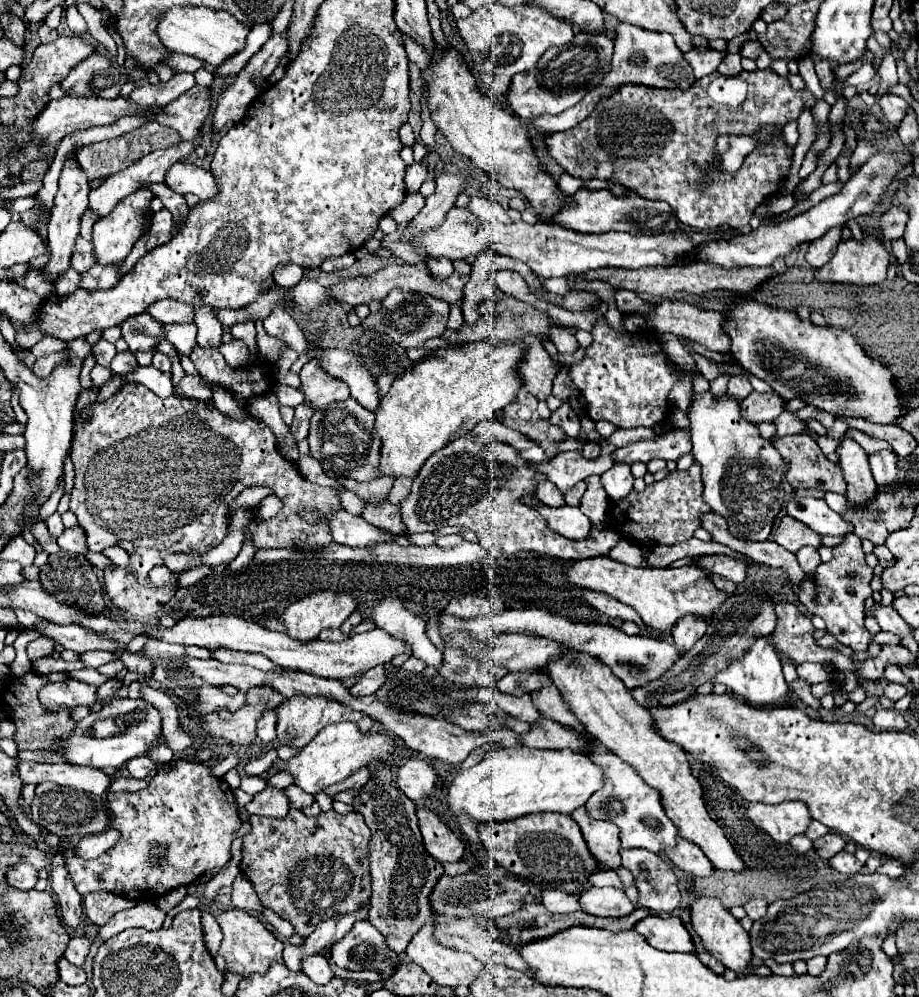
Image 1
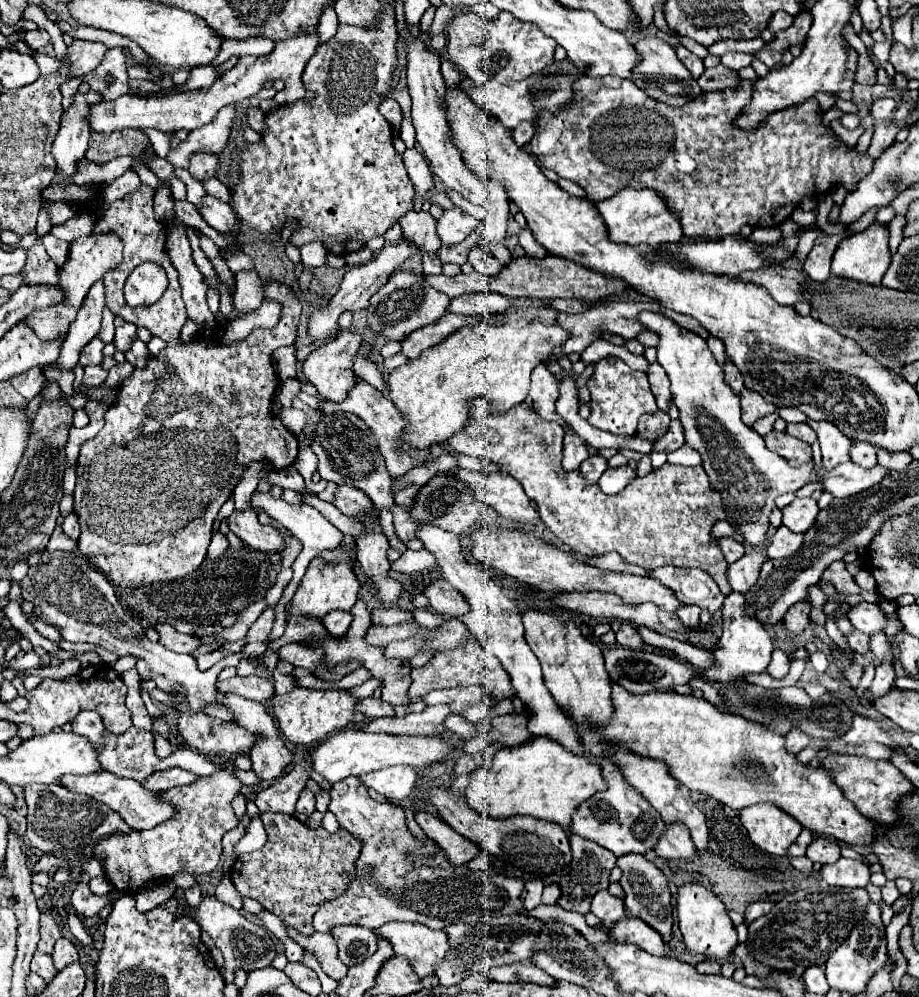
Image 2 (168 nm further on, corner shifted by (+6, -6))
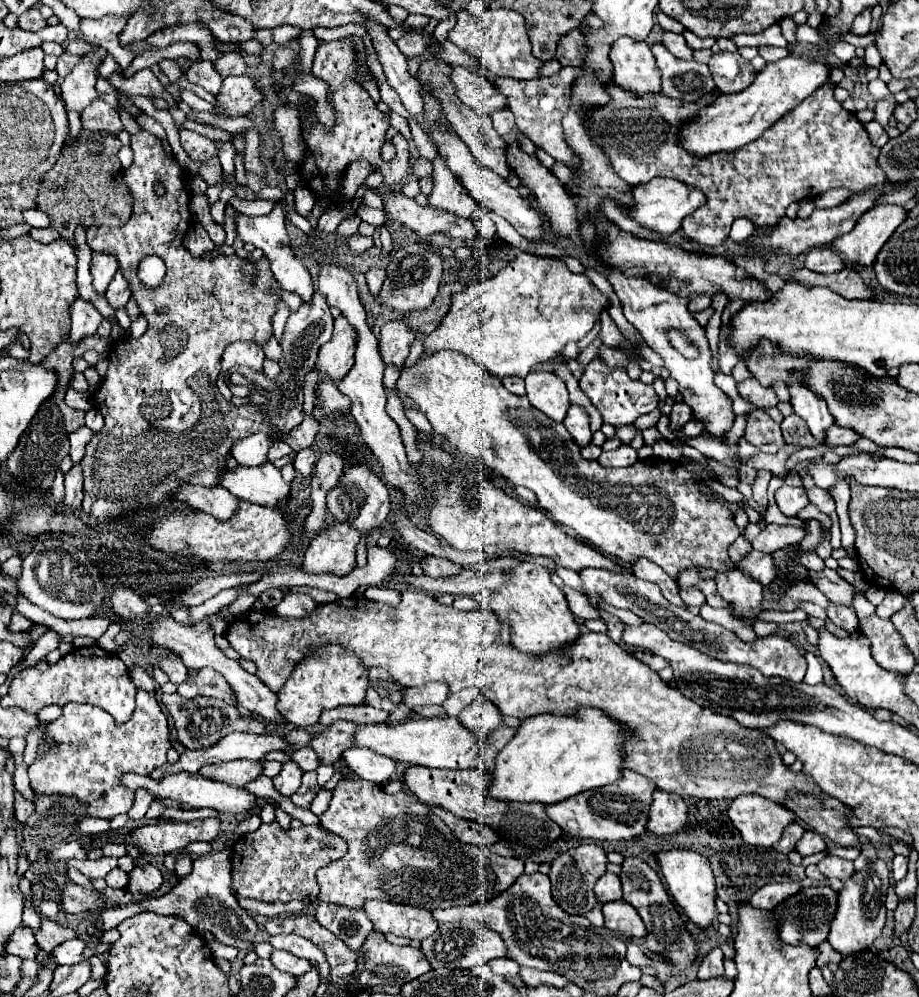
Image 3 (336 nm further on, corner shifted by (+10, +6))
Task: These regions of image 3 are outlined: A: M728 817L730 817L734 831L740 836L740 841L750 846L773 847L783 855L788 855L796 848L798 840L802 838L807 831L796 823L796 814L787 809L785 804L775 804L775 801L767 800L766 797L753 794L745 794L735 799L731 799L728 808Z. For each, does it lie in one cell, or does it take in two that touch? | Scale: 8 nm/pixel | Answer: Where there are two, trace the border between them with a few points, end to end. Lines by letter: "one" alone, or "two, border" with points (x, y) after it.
A: two, border (794, 822), (791, 822), (782, 831), (773, 846)

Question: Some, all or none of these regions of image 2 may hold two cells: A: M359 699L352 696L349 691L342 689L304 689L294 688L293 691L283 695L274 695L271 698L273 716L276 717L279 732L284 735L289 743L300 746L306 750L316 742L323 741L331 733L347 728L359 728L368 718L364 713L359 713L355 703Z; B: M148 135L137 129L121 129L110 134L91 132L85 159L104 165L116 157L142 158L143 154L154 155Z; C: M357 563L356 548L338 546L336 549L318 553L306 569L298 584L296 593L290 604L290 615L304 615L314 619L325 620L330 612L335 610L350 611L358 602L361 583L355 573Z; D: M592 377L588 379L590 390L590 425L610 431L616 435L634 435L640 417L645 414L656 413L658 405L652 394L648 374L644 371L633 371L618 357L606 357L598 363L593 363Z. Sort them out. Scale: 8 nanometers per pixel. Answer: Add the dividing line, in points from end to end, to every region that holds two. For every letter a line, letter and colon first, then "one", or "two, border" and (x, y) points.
A: one
B: one
C: two, border (317, 558), (319, 557), (329, 564), (347, 564), (353, 570)
D: one

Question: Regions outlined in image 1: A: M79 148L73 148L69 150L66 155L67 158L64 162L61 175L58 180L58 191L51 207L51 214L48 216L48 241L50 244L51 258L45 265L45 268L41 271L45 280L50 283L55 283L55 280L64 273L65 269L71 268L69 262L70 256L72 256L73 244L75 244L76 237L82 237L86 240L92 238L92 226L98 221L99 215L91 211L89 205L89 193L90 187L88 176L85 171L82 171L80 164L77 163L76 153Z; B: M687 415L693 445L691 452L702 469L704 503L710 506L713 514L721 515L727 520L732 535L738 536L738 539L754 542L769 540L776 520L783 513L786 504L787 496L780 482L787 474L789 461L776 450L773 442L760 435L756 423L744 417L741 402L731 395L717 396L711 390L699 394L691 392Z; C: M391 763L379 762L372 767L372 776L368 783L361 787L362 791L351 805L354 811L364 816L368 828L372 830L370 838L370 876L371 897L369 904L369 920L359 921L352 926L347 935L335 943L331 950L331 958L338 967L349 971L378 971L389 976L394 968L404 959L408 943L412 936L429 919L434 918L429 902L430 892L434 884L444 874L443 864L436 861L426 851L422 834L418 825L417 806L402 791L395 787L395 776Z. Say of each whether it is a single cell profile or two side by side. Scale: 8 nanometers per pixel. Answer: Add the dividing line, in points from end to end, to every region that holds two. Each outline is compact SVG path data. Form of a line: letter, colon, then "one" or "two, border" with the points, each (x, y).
A: two, border (88, 207), (79, 219), (79, 235)
B: one
C: two, border (368, 920), (383, 936), (385, 944), (403, 957)

